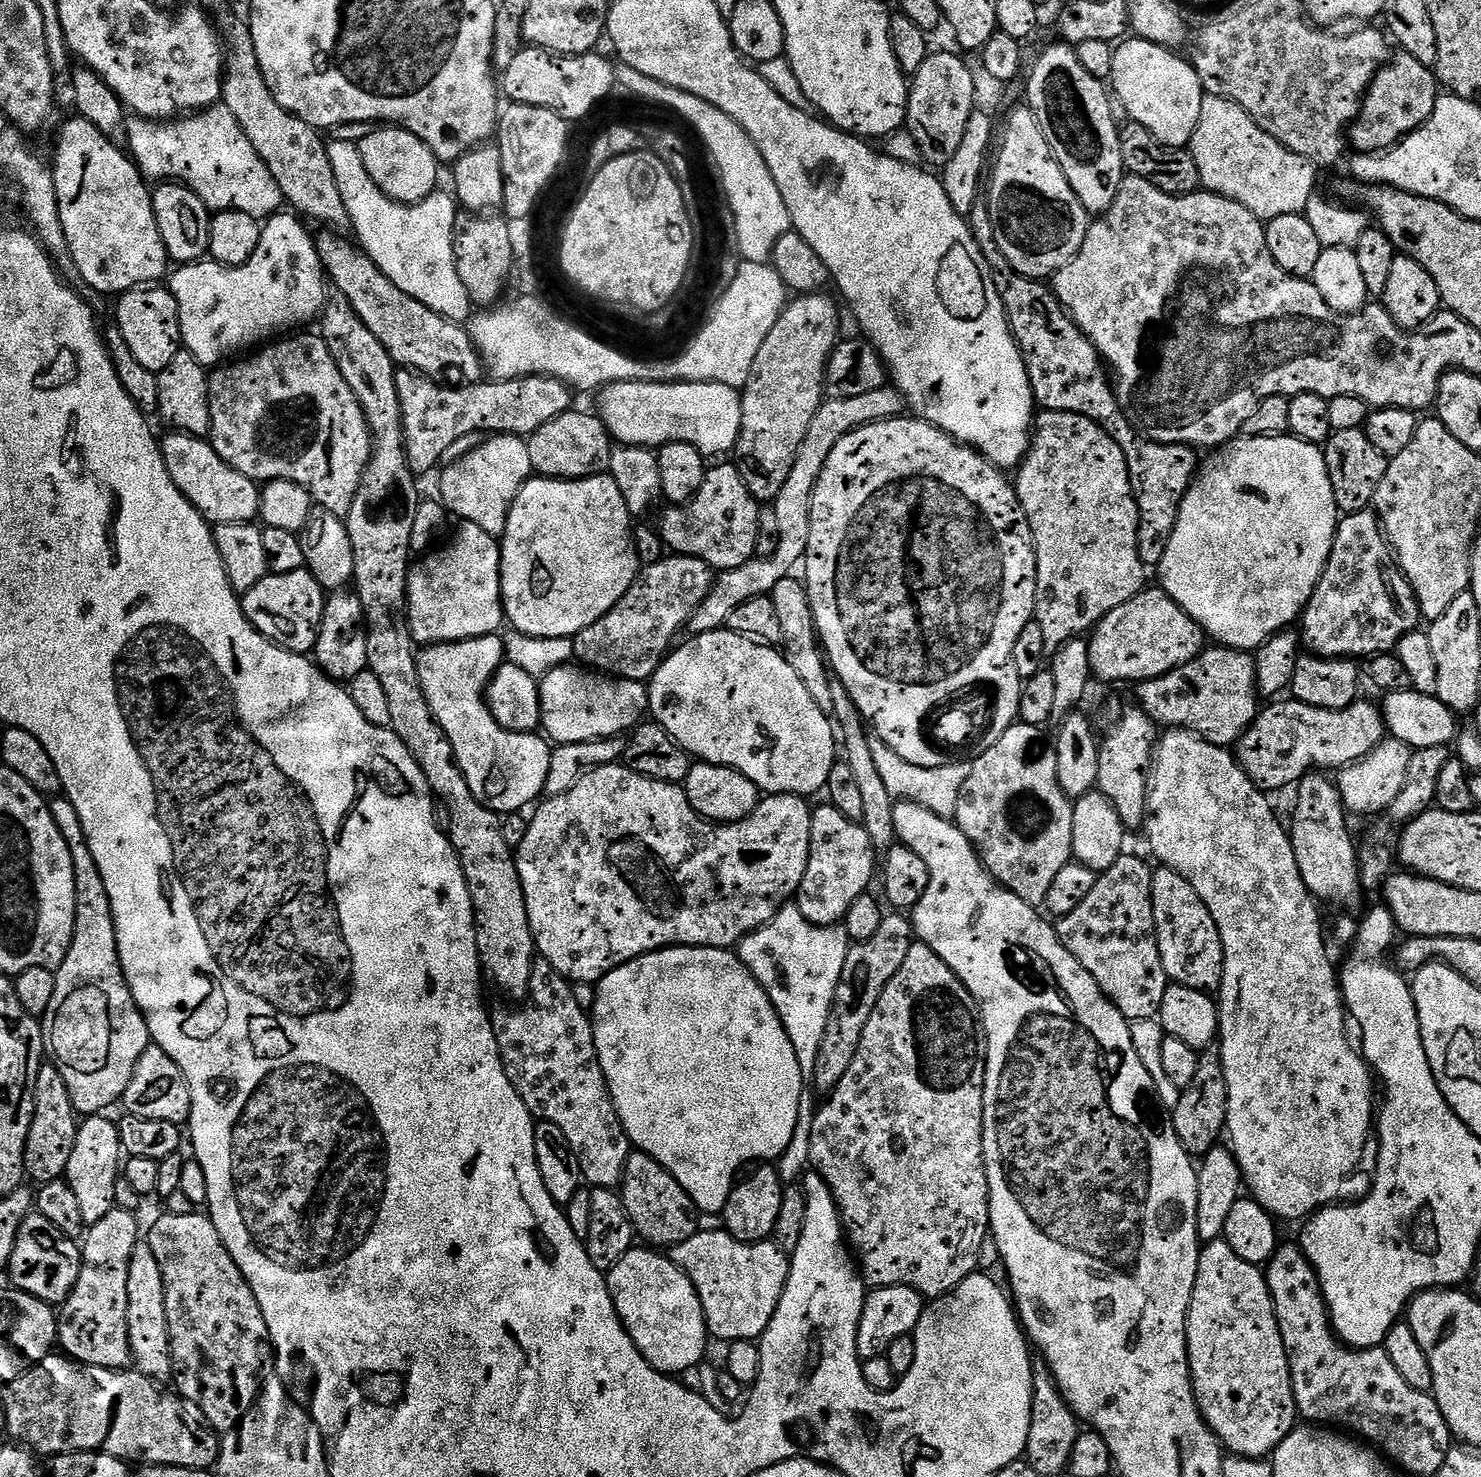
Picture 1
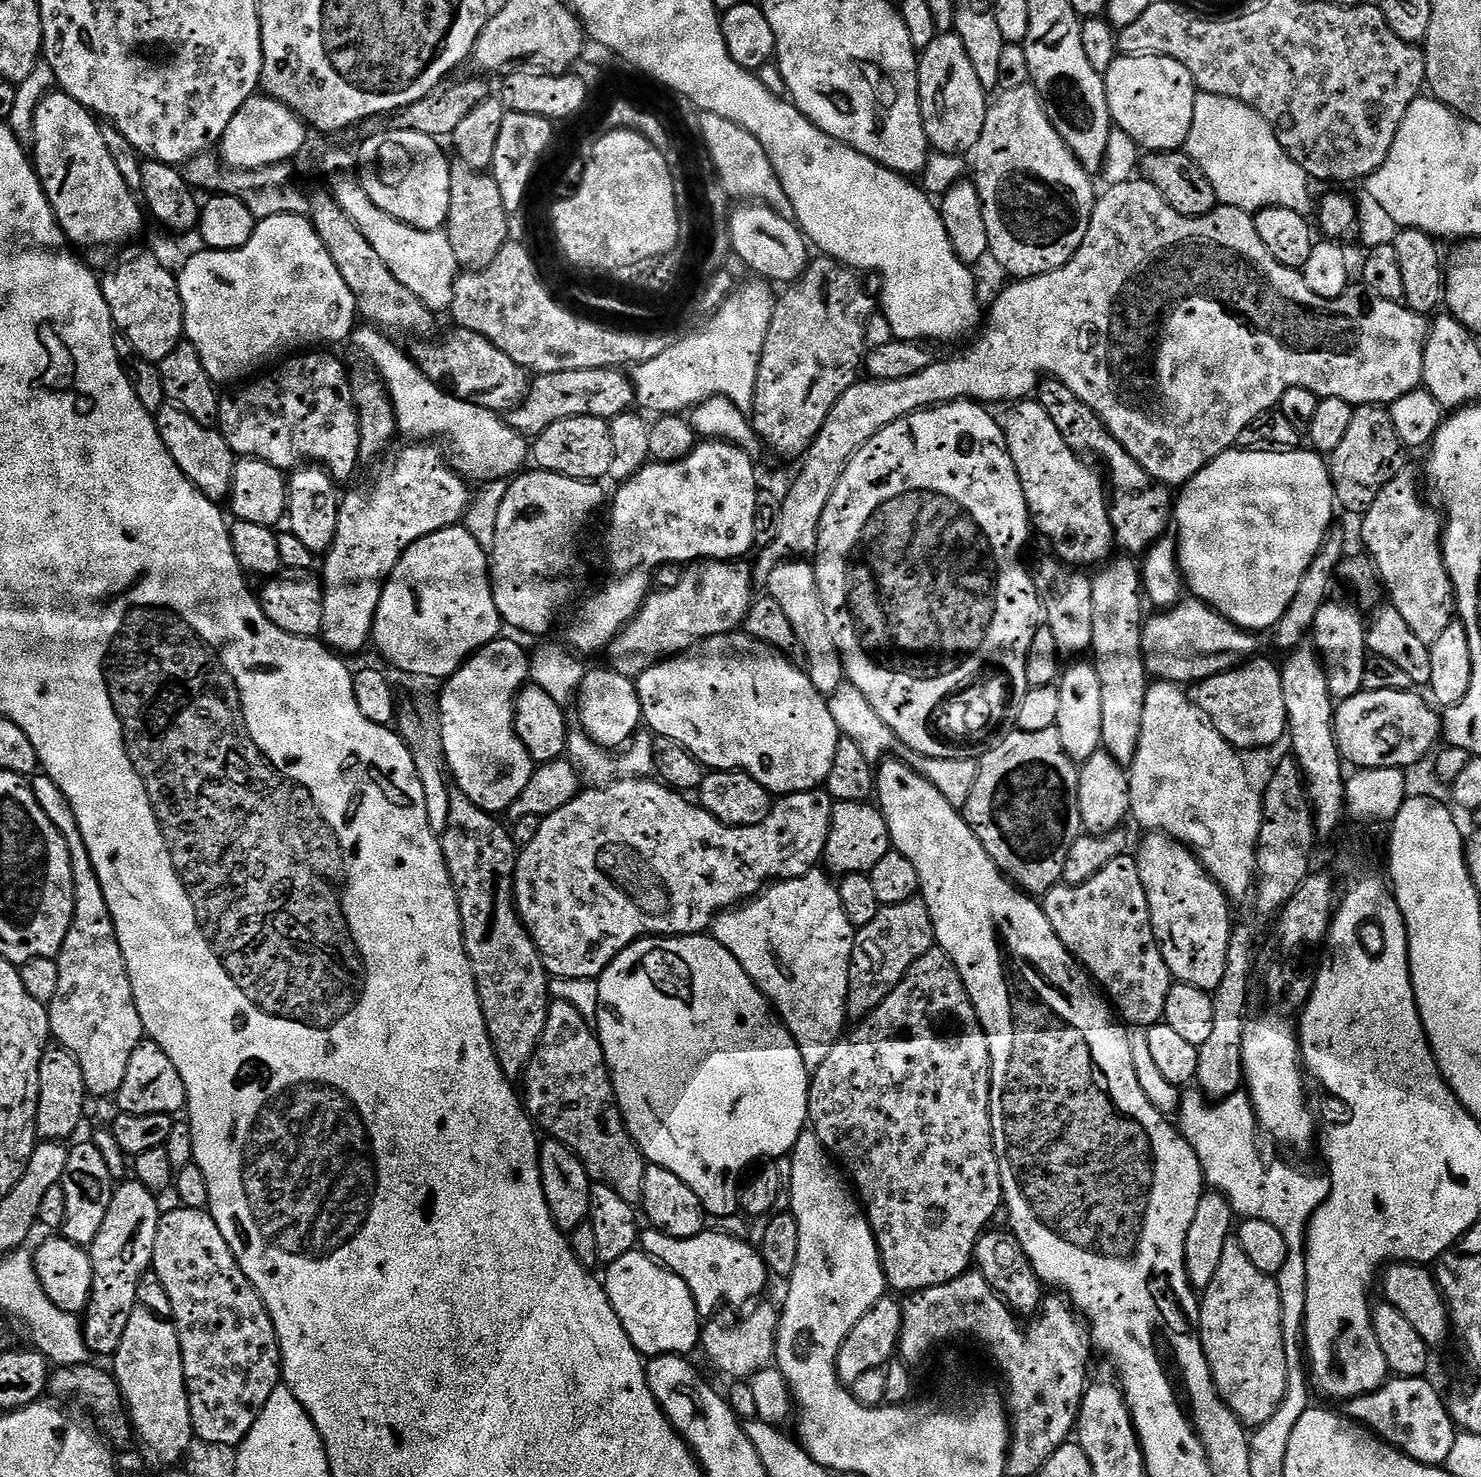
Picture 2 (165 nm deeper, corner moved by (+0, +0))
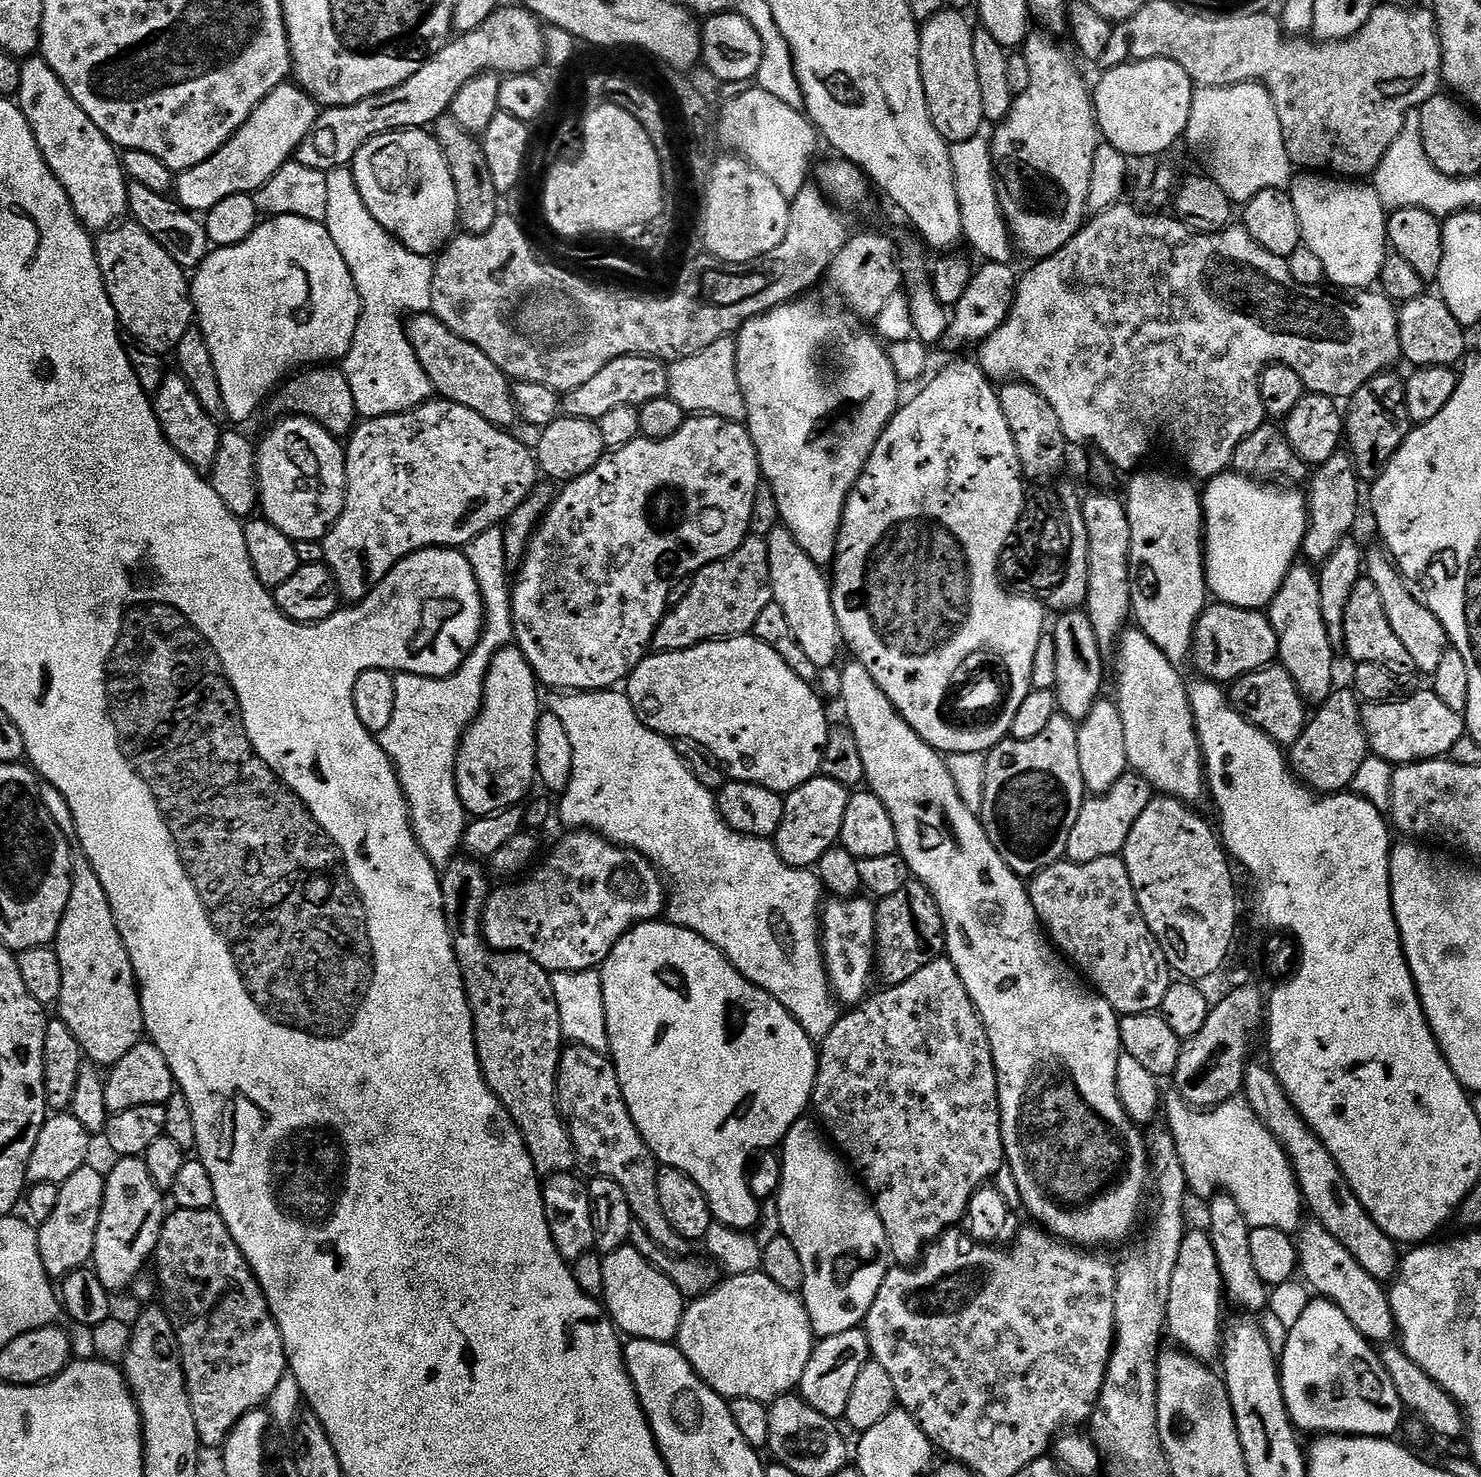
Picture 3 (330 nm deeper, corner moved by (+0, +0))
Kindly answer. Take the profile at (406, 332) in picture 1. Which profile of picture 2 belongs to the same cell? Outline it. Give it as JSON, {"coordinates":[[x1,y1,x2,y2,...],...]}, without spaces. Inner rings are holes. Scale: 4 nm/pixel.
{"coordinates":[[459,326,445,338,444,344,416,342,410,348,410,355,417,366,426,374,426,378,438,385,443,385,450,393,462,400,488,408,492,412,507,414,518,407,528,397,530,373,528,369,518,366,514,358,502,354,494,342,482,338]]}

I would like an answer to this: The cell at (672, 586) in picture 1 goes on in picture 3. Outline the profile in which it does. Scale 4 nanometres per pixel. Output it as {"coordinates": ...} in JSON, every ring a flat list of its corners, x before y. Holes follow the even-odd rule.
{"coordinates":[[749,534,726,558,708,564,691,577,690,594,665,612,652,639,656,652,677,652,707,644,709,640,726,640,747,636,766,606,774,603,770,582,770,550,767,539]]}

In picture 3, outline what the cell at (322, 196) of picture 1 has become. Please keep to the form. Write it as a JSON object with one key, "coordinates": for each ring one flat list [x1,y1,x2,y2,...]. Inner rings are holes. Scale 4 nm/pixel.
{"coordinates":[[413,314,407,317,406,327,410,346,414,346,414,354,418,354,418,362,422,362,422,370,426,370,426,378,430,378,437,397,466,406,474,410,474,414,482,414,486,422,505,430,511,429,512,423,517,423,516,400,512,397,513,381,509,380,505,372,498,370,498,366,494,366,494,362,490,362,490,358,486,358,486,354,482,354,478,346,466,342,466,338,458,338,458,334,450,330,450,326,431,314]]}

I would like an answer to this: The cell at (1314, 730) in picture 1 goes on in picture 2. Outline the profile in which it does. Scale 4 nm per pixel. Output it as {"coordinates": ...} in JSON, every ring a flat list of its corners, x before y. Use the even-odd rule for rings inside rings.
{"coordinates":[[1362,691,1335,705,1333,730,1336,733,1338,750,1349,765,1352,763,1353,769,1402,768,1408,770,1411,769,1411,764,1418,763,1428,751,1431,753,1441,743,1441,713,1416,692,1419,691]]}

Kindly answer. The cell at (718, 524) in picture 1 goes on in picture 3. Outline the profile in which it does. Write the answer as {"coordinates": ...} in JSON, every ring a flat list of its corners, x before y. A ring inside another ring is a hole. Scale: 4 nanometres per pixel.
{"coordinates":[[703,414,693,415,691,418,685,419,684,425,678,430,678,434,670,434,670,438,665,440,645,440,643,438,630,442,626,446,615,450,605,451,604,456,598,462,598,466,594,466,594,470,590,470,586,474,582,474,582,478,577,480,569,480,563,485,564,488,548,505,548,511,544,513,541,521,536,526,536,531,532,534,532,539,528,542,528,550,524,554,524,559,518,565,518,571,515,573,512,589,512,630,514,633,515,647,522,650,522,654,526,658,526,662,530,662,530,666,534,670,537,681,545,689,559,690,562,692,602,692,605,690,615,689,617,686,623,685,631,676,634,669,638,667,644,657,649,655,652,648,652,639,658,630,658,626,662,622,665,612,668,611,667,598,670,595,671,588,676,585,677,580,693,577,700,572,708,564,718,562,722,558,726,558,734,550,738,550,738,546,742,546,742,542,750,534,750,510,754,510,754,494,758,490,758,486,762,483,762,473,760,471,760,459,756,453,756,447,752,441,751,434,748,433,747,427,743,423,727,420,721,416,705,416]]}

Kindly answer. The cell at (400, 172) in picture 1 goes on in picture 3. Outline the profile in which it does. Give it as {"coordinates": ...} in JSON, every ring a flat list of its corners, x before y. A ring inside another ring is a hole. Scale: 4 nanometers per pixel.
{"coordinates":[[409,128,403,132,387,132,362,146,356,152,356,158,350,165,358,194,362,194,362,202,366,202,366,210,374,214,374,218,396,240,406,246,406,250,414,250,414,254,432,258,447,245,458,232,458,194,454,194,454,178,450,178,450,166,446,166,446,158,442,158,442,150,431,131]]}

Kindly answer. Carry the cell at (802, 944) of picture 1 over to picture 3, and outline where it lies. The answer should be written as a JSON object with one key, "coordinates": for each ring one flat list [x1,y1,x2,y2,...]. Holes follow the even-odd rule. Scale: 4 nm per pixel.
{"coordinates":[[605,690,602,692,562,692,553,691,552,696,547,697,547,707,552,713,562,721,562,727,566,729,566,734,570,738,570,746,574,750,574,770,572,771,572,781,570,786,558,800,558,820,565,824,568,830,587,830,597,832,599,836,604,836,610,843,622,848,632,848,636,852,641,852,648,859,661,877,666,878,666,892,670,899,666,904,666,920,669,924,676,924,686,930,694,930,706,942,710,942,726,957,730,963,742,973,754,986,766,990,806,1030,806,1034,813,1042,823,1040,830,1030,840,1021,842,1012,838,1007,837,1001,832,994,832,987,828,984,828,971,824,969,824,949,820,946,820,918,822,915,822,901,826,893,824,885,820,882,820,877,815,871,807,868,791,868,778,854,775,843,771,839,762,836,747,836,738,830,734,830,722,818,717,797,686,766,684,759,676,752,675,743,669,737,660,736,654,730,647,728,638,718,634,706,629,702,627,695,620,690]]}

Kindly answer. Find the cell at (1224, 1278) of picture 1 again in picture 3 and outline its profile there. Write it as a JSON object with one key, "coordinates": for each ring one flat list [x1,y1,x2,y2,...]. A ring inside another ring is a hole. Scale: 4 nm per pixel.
{"coordinates":[[1227,1194,1212,1196,1208,1208,1208,1225,1206,1231,1210,1242,1214,1246,1214,1254,1218,1258,1218,1266,1222,1274,1222,1282,1227,1299,1233,1300,1240,1310,1264,1310,1268,1307,1270,1295,1269,1285,1258,1278,1258,1270,1254,1270,1254,1262,1250,1255,1250,1234,1246,1217,1238,1208,1238,1203]]}

